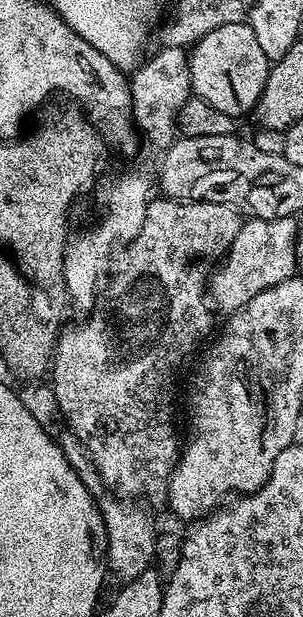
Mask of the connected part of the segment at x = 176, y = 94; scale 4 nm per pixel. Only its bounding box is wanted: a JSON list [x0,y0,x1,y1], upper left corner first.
[129,46,193,148]

